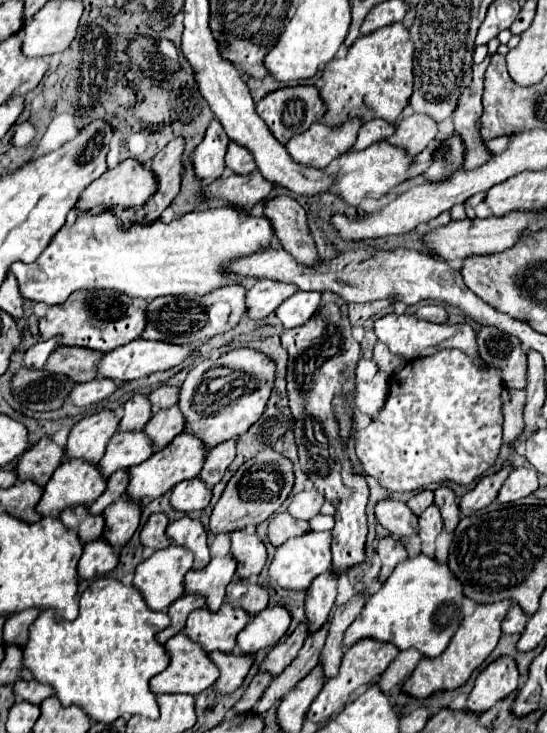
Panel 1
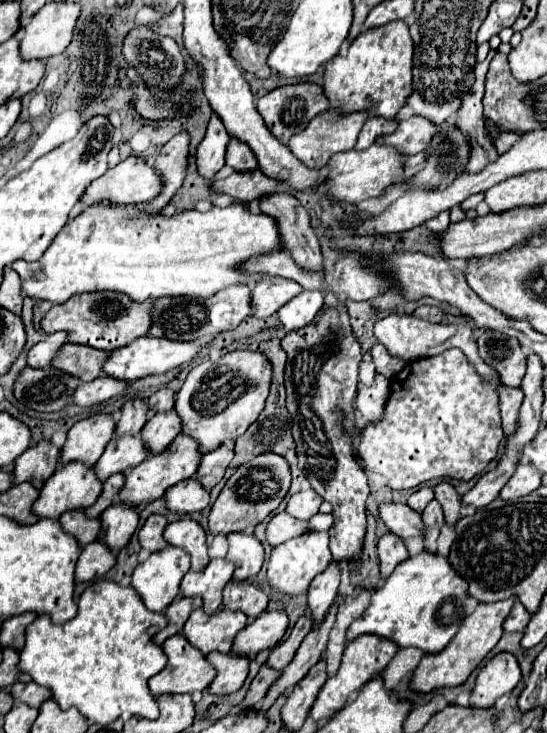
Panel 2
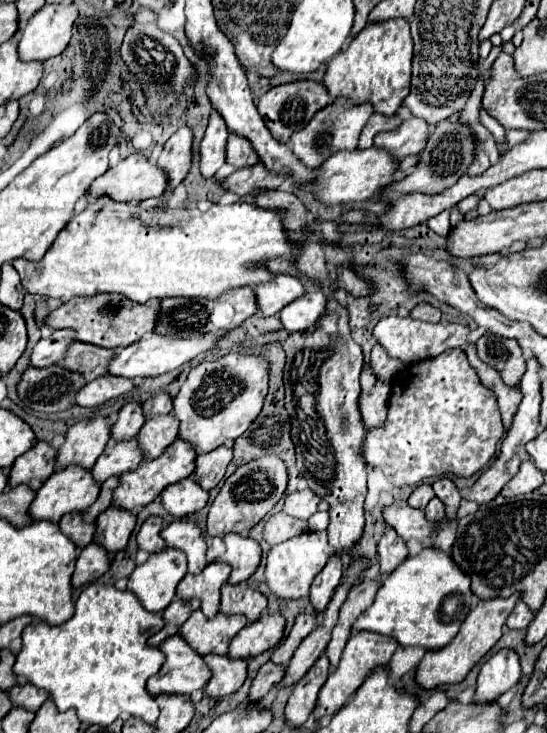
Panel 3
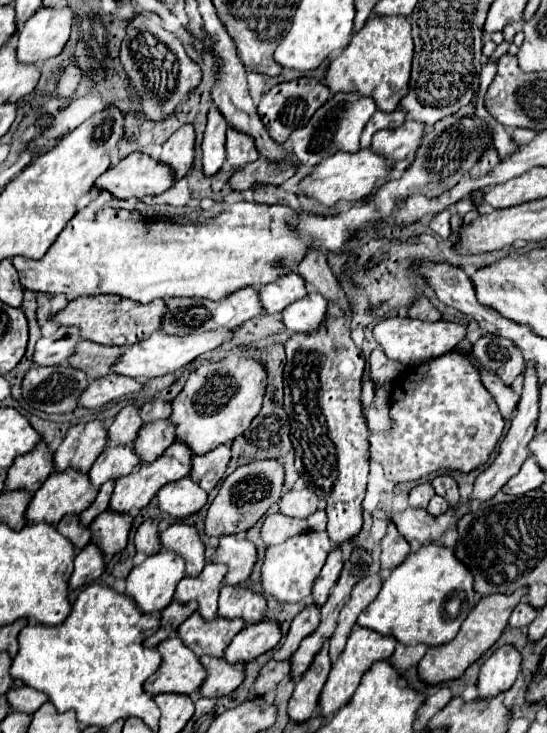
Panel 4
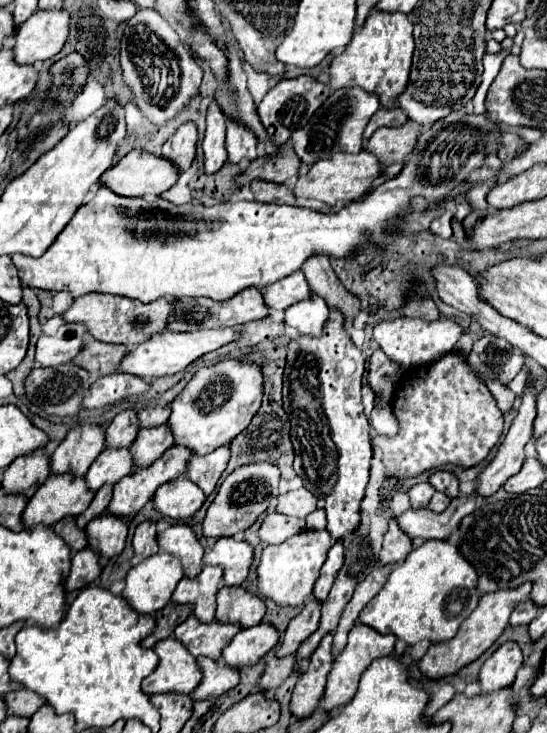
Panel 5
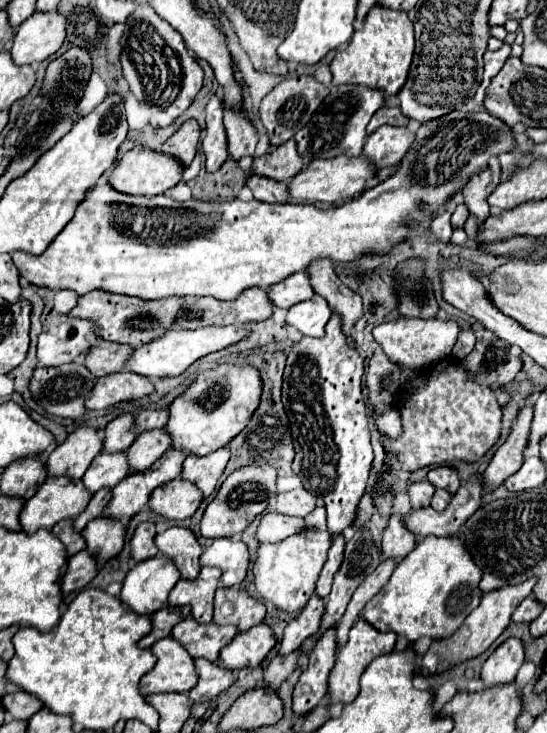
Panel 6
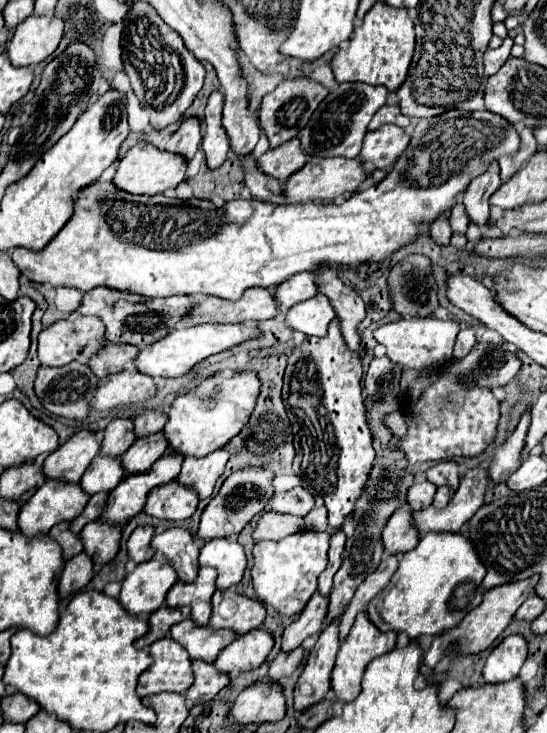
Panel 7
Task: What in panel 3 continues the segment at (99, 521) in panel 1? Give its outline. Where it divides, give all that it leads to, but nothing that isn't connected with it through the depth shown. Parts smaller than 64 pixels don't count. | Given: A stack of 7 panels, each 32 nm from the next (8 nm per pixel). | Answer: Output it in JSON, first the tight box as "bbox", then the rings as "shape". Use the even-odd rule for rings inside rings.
{"bbox":[60,512,96,548],"shape":[[[70,512],[60,518],[60,530],[70,536],[78,548],[88,546],[96,534],[96,522],[86,522],[82,512]]]}

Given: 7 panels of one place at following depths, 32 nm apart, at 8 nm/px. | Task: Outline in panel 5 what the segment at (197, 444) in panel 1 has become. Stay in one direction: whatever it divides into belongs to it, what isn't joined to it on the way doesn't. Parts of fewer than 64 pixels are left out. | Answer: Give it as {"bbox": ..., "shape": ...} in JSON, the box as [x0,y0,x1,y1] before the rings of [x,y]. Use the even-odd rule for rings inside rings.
{"bbox":[106,444,192,518],"shape":[[[174,444],[174,446],[168,448],[154,464],[150,464],[150,466],[146,466],[146,468],[136,468],[134,474],[128,474],[128,476],[124,476],[122,480],[118,480],[118,482],[114,484],[114,496],[112,496],[112,500],[110,500],[110,504],[108,504],[108,508],[106,508],[106,512],[114,514],[114,516],[120,516],[120,518],[128,518],[130,514],[138,512],[146,502],[152,500],[154,492],[156,492],[162,484],[166,484],[166,482],[170,482],[170,480],[176,480],[176,478],[180,478],[180,476],[186,472],[186,464],[188,464],[190,456],[192,456],[192,452],[190,452],[188,448]]]}

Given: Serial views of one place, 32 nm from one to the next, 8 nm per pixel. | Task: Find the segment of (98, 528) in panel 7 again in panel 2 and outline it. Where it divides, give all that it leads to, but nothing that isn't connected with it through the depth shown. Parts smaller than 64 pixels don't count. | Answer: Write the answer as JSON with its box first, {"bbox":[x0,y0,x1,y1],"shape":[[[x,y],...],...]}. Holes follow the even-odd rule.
{"bbox":[98,500,138,550],"shape":[[[120,500],[114,502],[110,508],[106,508],[100,520],[102,520],[102,532],[98,540],[108,544],[112,550],[124,548],[134,530],[138,528],[138,512]]]}

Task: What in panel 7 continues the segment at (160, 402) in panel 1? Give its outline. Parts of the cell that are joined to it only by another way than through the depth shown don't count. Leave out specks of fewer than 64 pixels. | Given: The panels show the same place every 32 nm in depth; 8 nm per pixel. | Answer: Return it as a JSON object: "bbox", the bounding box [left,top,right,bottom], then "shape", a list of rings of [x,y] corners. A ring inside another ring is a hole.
{"bbox":[134,410,168,436],"shape":[[[146,410],[142,412],[140,416],[136,416],[134,420],[134,428],[136,428],[136,436],[146,436],[146,434],[152,434],[156,430],[162,430],[164,424],[166,424],[168,416],[162,412],[152,412],[152,410]]]}

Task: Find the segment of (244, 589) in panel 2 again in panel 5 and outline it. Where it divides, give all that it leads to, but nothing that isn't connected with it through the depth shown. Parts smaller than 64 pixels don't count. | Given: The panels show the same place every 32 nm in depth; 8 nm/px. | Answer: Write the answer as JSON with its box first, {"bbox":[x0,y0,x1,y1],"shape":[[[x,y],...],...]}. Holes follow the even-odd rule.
{"bbox":[216,586,266,628],"shape":[[[222,586],[218,592],[216,618],[222,622],[240,622],[242,628],[262,622],[266,604],[240,586]]]}

